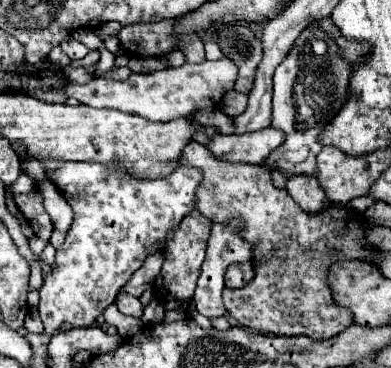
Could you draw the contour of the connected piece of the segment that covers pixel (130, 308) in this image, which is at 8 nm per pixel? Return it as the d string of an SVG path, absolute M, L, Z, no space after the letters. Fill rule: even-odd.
M120 293L118 299L116 299L116 307L118 307L120 313L132 315L132 317L142 317L142 311L144 311L142 303L130 293Z

